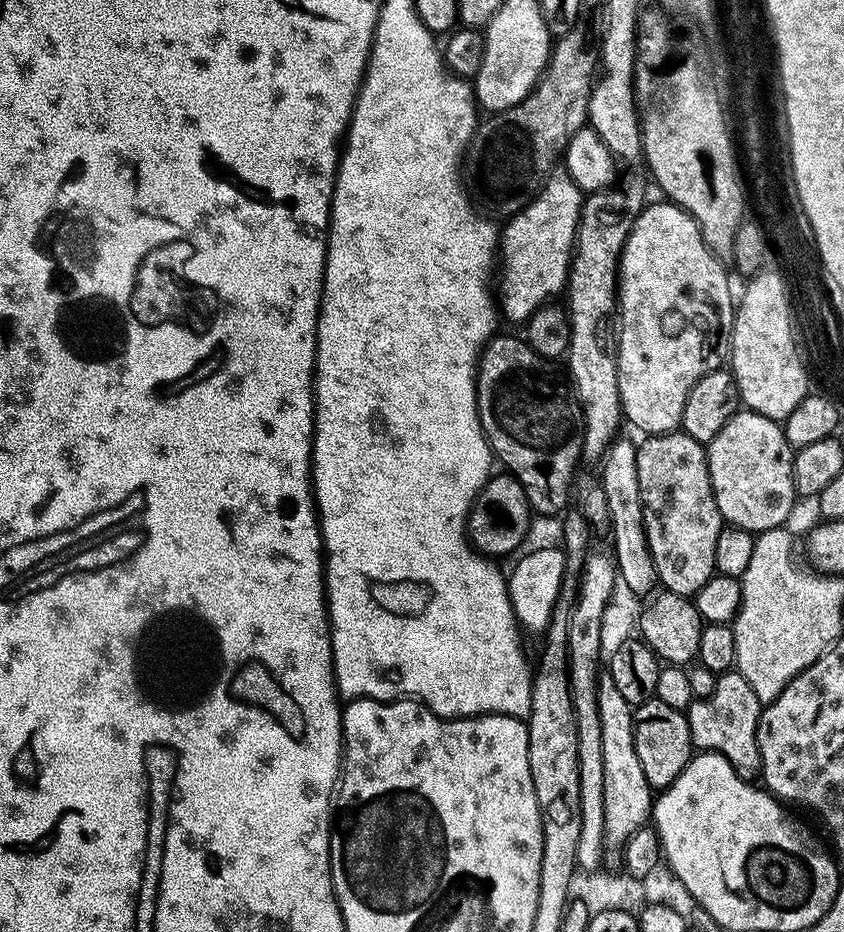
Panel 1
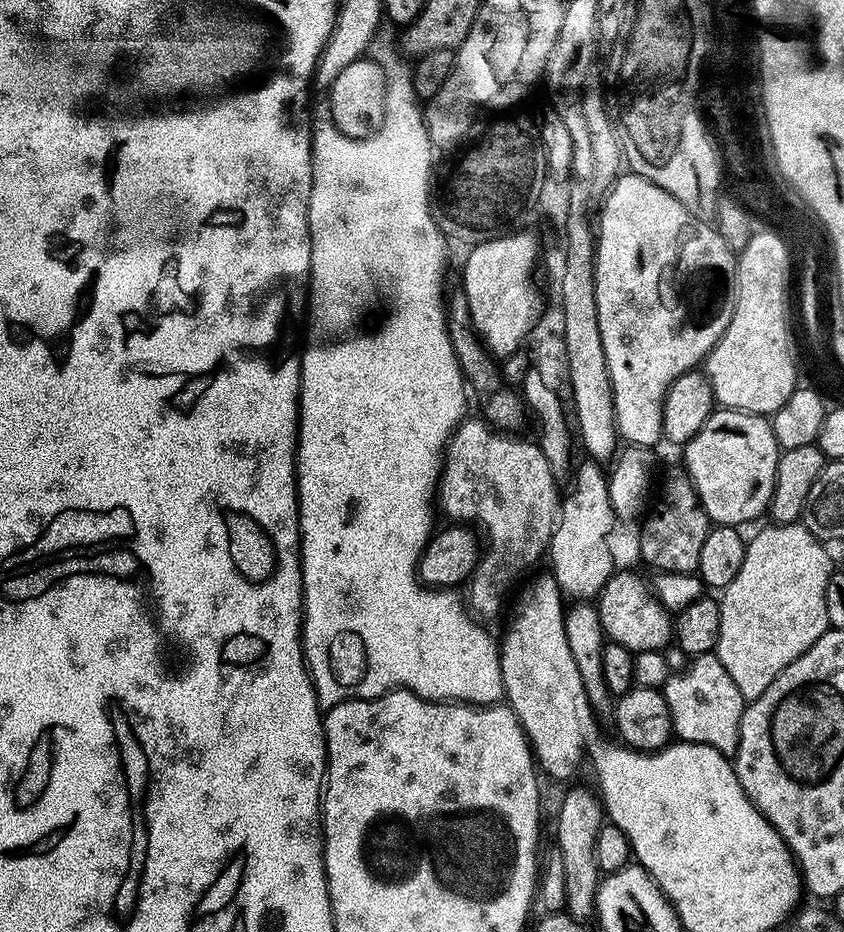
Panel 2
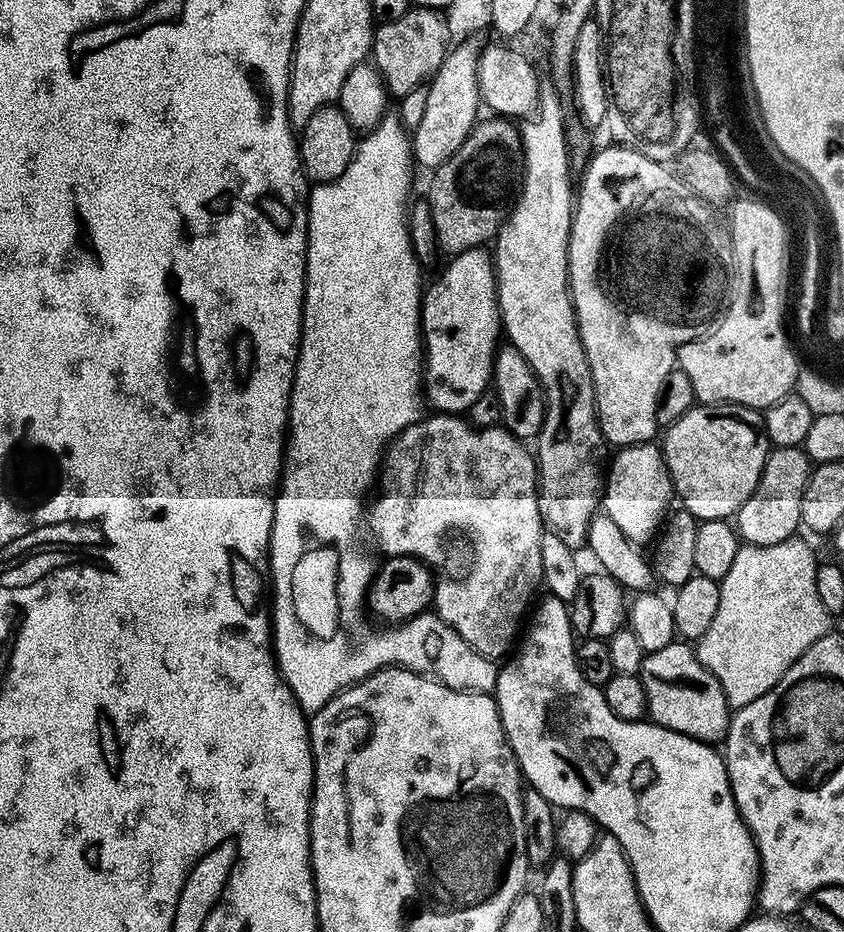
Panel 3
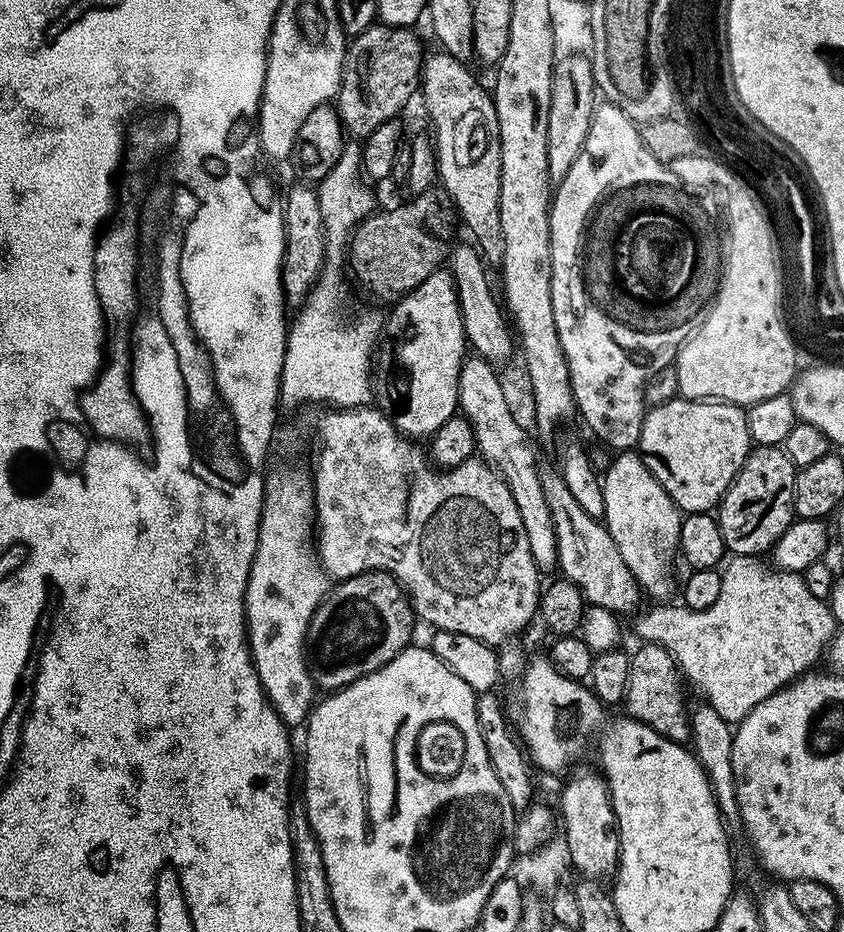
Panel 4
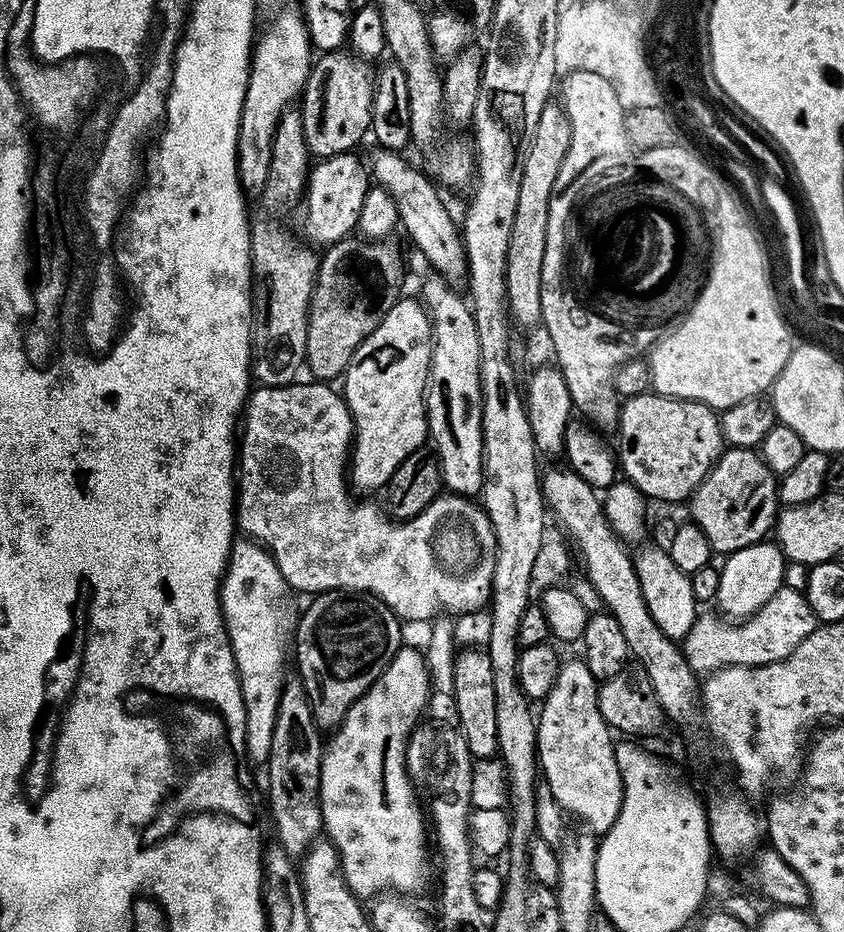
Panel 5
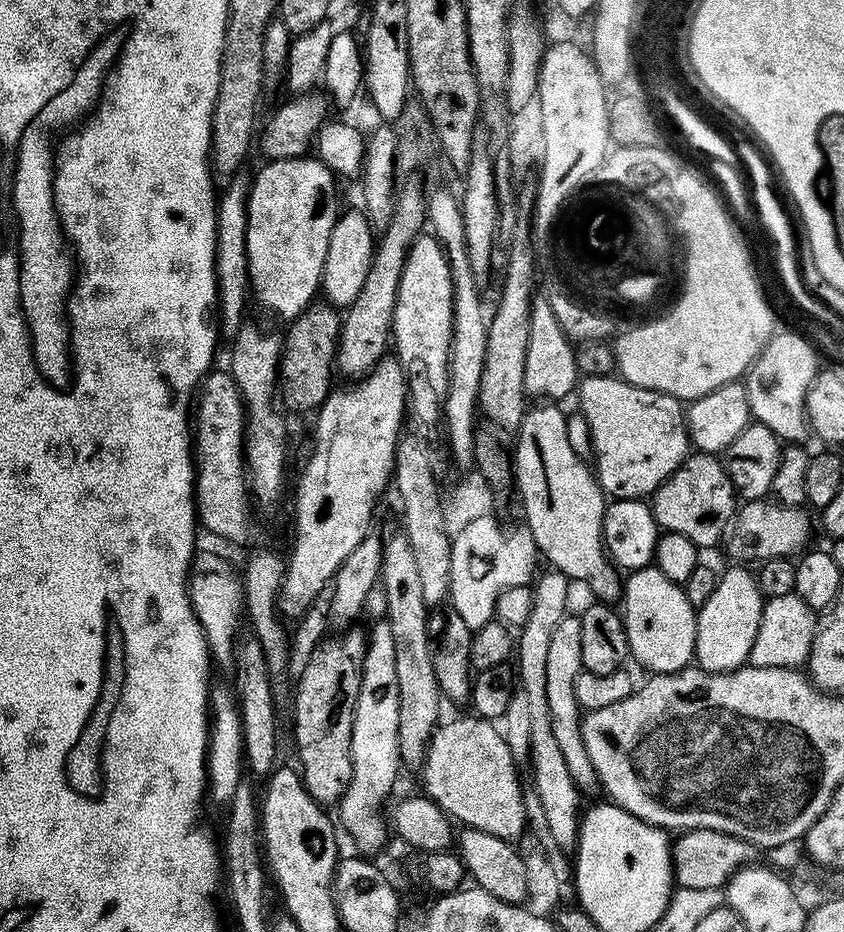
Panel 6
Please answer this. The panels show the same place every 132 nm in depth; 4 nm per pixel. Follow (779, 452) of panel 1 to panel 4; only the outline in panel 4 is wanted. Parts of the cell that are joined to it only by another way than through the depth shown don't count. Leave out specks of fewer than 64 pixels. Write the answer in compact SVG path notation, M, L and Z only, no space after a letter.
M677 398L665 404L649 407L645 411L638 452L643 456L650 474L654 474L658 482L662 482L662 490L670 494L681 513L687 514L712 512L719 505L730 482L734 482L738 470L742 470L753 447L748 429L748 413L741 405Z

